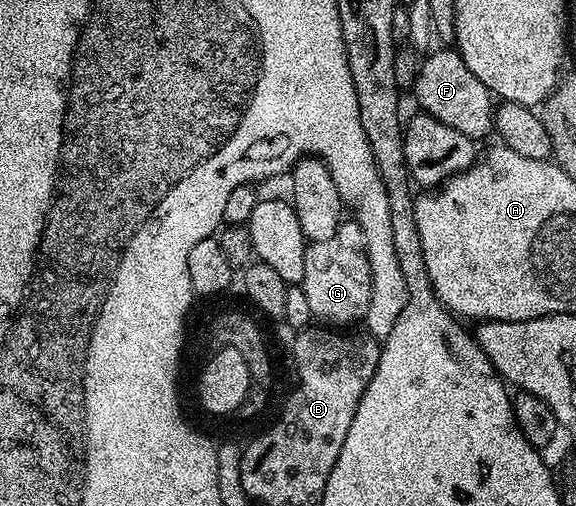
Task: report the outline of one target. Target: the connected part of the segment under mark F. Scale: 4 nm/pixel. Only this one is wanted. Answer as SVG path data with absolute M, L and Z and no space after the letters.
M438 49L442 50L436 51L435 54L427 53L421 59L412 96L422 105L419 106L421 113L432 115L436 120L440 120L440 124L448 124L448 128L456 128L456 132L464 132L464 136L481 140L486 133L494 130L495 99L490 89L480 84L480 80L476 80L472 72L468 72L468 64L464 64L457 49Z

